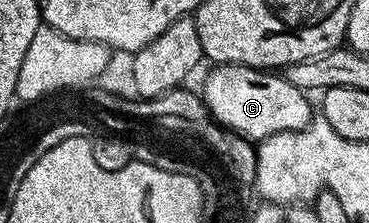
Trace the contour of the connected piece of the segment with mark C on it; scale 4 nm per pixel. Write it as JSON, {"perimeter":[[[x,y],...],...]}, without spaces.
{"perimeter":[[[224,63],[209,68],[206,84],[200,87],[200,94],[206,101],[206,108],[210,110],[213,122],[223,123],[221,126],[235,135],[245,135],[251,141],[270,139],[273,135],[281,136],[291,131],[305,131],[311,126],[310,103],[307,92],[296,89],[281,74],[270,69],[244,67],[240,63]]]}

